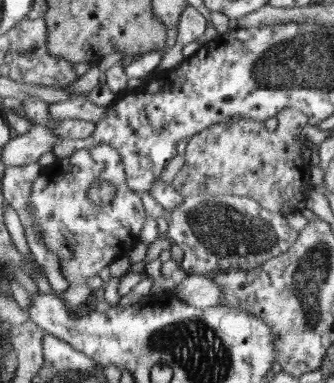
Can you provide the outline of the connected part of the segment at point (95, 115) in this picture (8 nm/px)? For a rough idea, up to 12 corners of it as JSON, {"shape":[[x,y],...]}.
{"shape":[[86,96],[49,104],[54,120],[97,122],[111,112]]}

